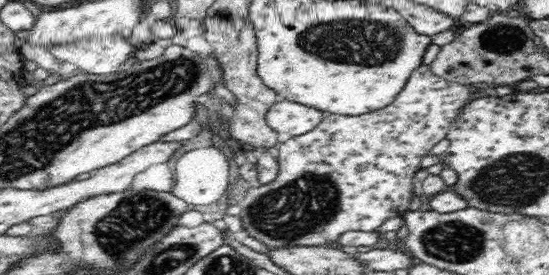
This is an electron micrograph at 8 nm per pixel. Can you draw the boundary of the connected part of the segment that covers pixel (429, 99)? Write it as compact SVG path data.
M422 64L416 68L415 71L412 71L404 88L396 95L392 104L388 104L388 106L384 108L379 108L378 110L360 116L324 114L322 122L320 122L316 128L313 128L306 134L292 136L289 140L280 144L277 157L277 161L279 162L277 178L273 182L260 184L258 187L252 186L252 188L247 191L245 197L239 202L242 210L240 210L238 216L242 221L243 230L246 231L250 237L270 247L271 250L274 248L296 248L300 246L308 248L326 248L337 245L340 236L344 236L346 232L378 232L378 227L384 224L386 220L400 217L407 212L408 206L410 206L410 199L413 195L414 174L421 168L420 162L422 162L422 158L434 148L435 144L438 144L440 140L444 140L444 138L447 137L454 119L460 114L460 111L466 104L475 97L472 91L473 89L469 85L458 84L457 82L452 82L432 74L432 71L428 69L428 65Z

